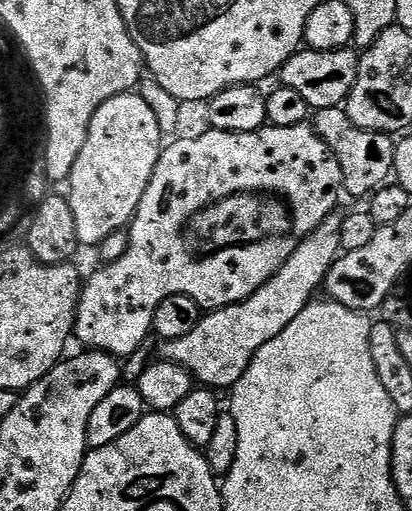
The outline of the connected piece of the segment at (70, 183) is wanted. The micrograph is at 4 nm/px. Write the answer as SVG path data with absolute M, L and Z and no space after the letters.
M139 93L115 94L94 112L86 142L66 183L76 240L81 247L99 247L111 234L121 233L131 223L160 159L160 137L158 120Z

